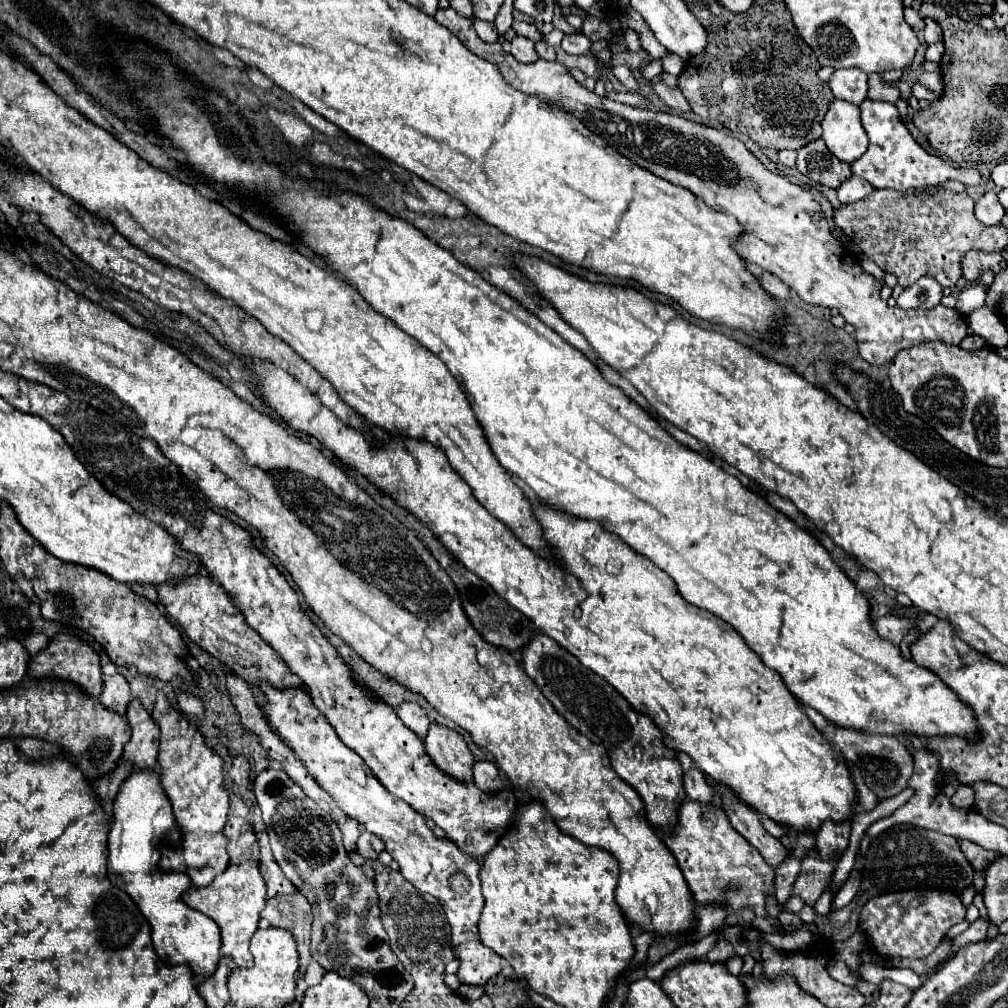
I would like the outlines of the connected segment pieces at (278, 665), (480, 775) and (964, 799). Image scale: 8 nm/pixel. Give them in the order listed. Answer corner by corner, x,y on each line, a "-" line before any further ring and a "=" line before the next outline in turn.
207,575
189,577
187,581
181,581
177,585
165,583
159,587
159,597
169,617
173,617
181,625
181,629
193,643
197,643
203,651
225,663
235,675
245,679
249,685
267,679
275,689
283,687
305,689
305,685
301,685
301,681
297,681
297,677
289,673
285,661
281,661
281,657
277,657
277,653
269,649
269,643
263,641
259,633
245,621
245,615
239,613
233,597
229,597
225,589
213,583
=
477,761
473,765
473,781
479,789
487,791
487,793
493,793
493,791
499,791
505,787
505,779
501,777
497,765
493,761
=
961,785
957,789
957,793
951,797
951,801
957,805
957,807
971,807
973,805
973,789
969,785

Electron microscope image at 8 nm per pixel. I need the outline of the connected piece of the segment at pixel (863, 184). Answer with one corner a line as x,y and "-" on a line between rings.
851,177
849,181
841,183
841,187
837,189
837,197
841,203
855,203
867,197
871,191
873,191
873,185
869,185
869,181
861,177

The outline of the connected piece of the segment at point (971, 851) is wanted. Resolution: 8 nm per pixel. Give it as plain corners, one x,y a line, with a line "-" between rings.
959,841
961,851
967,855
967,861
975,867
975,869
985,869
991,861
995,861
999,855
989,853
987,849
981,849
979,845
973,845
971,841

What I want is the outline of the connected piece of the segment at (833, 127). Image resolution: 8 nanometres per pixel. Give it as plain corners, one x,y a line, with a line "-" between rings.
835,99
821,123
827,149
845,163
859,159
867,151
867,135
861,125
859,107

